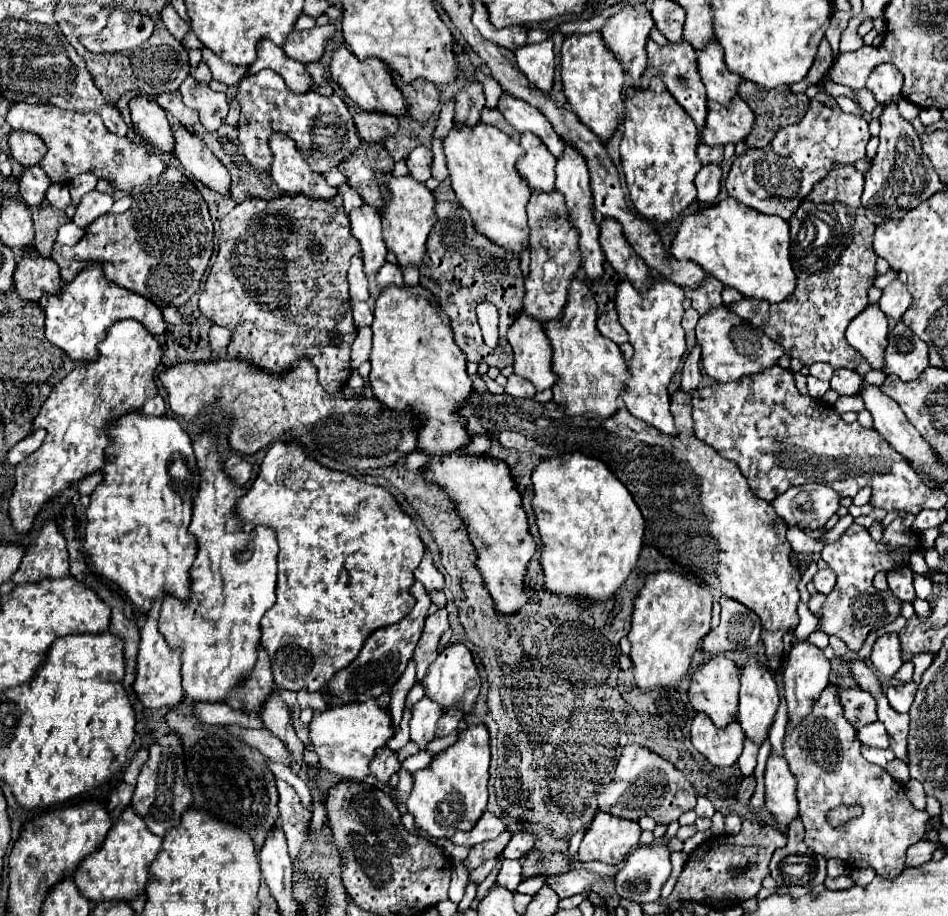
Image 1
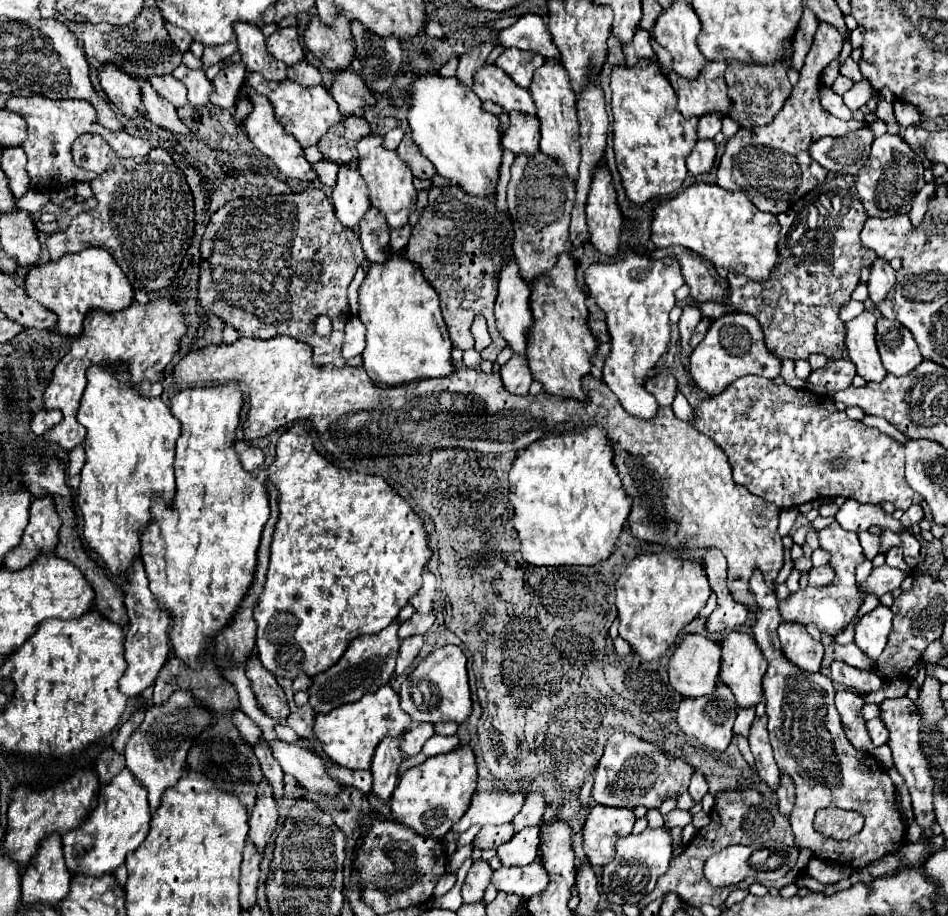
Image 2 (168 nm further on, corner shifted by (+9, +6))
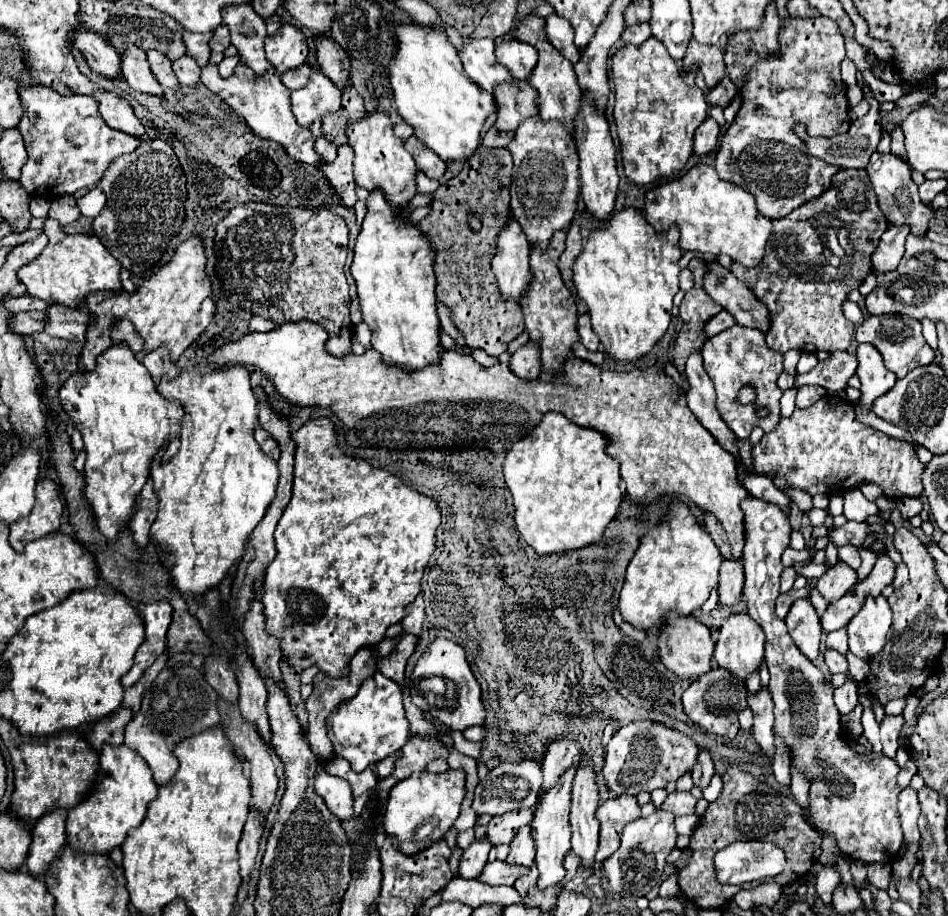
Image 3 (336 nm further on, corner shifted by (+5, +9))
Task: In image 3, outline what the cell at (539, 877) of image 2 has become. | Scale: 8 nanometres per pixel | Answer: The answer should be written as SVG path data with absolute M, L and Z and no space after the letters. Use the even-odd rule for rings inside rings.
M492 861L484 865L478 881L486 885L512 885L524 873L528 873L526 867L512 867L504 861Z

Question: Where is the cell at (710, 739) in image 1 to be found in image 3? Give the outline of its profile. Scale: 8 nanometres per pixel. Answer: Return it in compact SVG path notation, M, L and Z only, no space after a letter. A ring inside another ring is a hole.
M714 667L708 671L708 675L698 677L686 691L684 691L684 711L686 715L698 725L702 727L706 733L710 735L720 735L720 737L728 737L734 739L740 723L738 723L738 713L742 709L746 709L746 685L744 681L736 679L732 673Z

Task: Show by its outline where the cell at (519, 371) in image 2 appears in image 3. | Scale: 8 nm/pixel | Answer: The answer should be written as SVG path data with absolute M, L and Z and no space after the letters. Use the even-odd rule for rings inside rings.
M528 341L524 347L520 347L516 353L512 353L510 367L522 379L538 379L540 371L542 371L540 345L534 341Z

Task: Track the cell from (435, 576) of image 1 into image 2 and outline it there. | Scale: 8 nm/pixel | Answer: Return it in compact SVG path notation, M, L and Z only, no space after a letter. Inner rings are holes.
M424 568L424 572L422 572L422 588L418 590L416 596L410 598L410 604L416 608L416 612L426 614L426 612L432 610L434 594L436 594L436 576L428 568Z

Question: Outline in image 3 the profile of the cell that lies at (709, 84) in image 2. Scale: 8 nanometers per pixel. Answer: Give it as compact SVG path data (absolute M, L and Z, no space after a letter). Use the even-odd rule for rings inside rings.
M698 41L688 43L688 65L698 65L698 71L704 75L704 81L708 89L716 87L716 83L726 75L726 65L724 65L724 51L718 45L700 45Z

